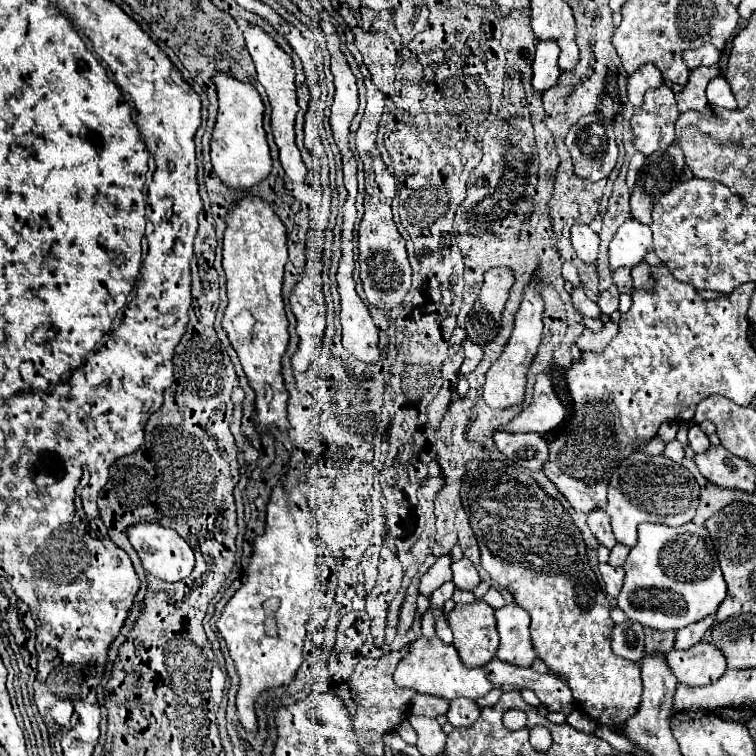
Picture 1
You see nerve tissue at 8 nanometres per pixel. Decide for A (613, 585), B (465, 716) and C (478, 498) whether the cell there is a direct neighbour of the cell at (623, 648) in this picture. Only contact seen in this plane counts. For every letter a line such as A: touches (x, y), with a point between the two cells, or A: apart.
A: apart
B: apart
C: touches (618, 654)

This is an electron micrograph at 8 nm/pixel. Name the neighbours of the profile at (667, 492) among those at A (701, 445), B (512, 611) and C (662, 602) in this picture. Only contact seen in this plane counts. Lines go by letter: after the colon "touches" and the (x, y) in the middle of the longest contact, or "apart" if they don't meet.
A: apart
B: apart
C: touches (655, 523)

